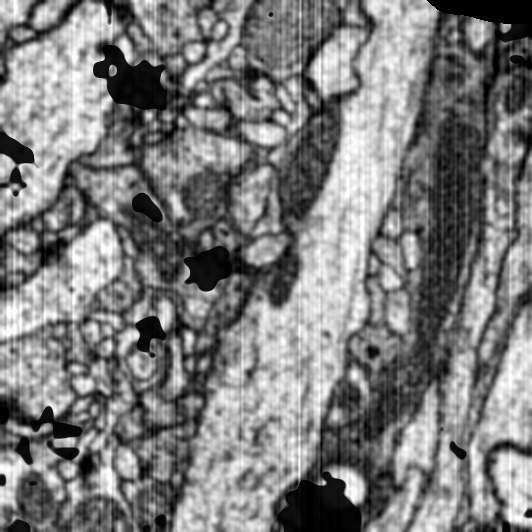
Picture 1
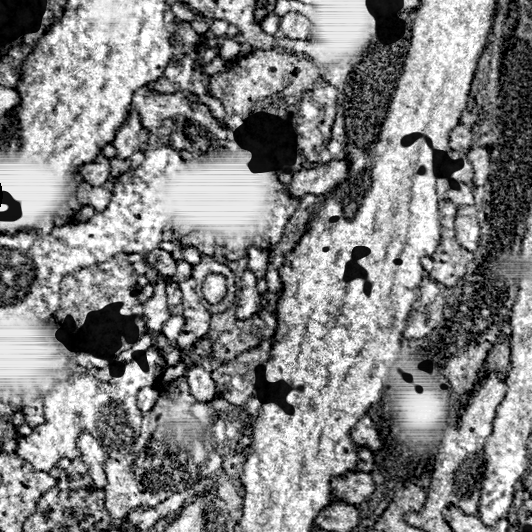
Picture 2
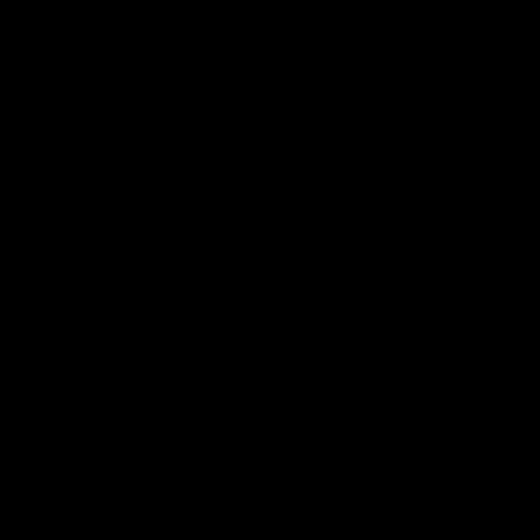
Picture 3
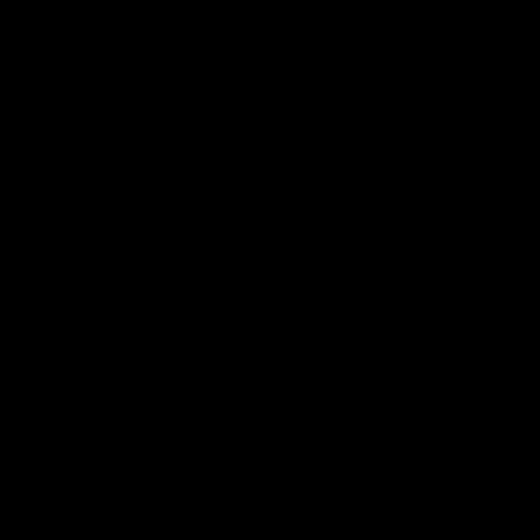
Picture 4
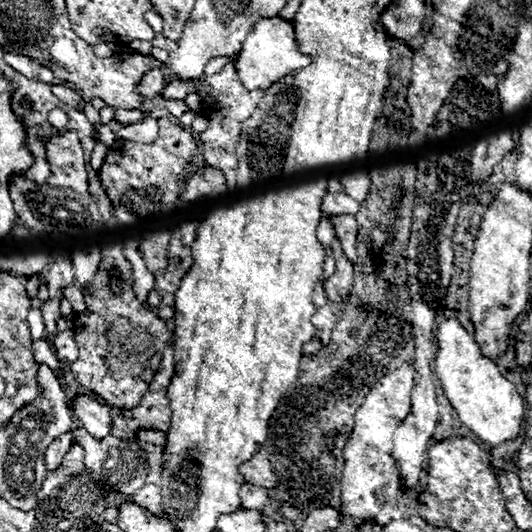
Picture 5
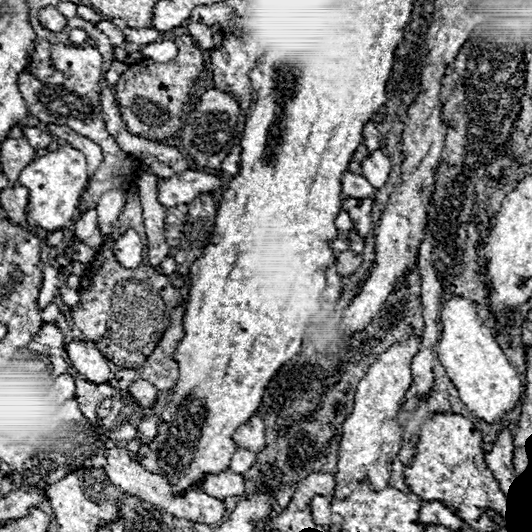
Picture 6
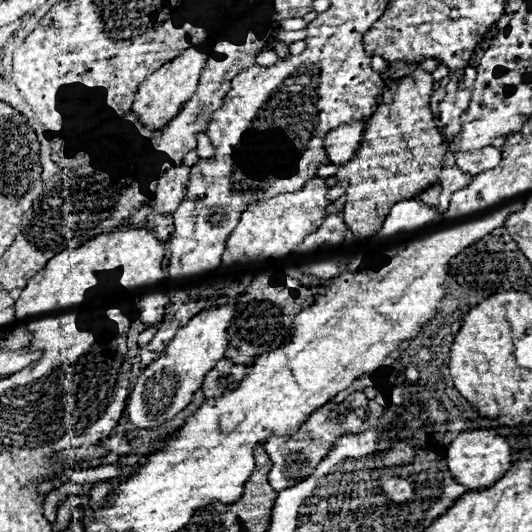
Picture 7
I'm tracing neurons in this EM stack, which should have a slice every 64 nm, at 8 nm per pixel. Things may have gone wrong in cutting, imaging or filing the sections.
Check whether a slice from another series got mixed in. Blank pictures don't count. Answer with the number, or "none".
7

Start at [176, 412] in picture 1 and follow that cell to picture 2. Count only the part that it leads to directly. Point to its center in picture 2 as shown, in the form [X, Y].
[230, 337]

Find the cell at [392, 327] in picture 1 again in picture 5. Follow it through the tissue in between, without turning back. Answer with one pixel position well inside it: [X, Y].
[345, 227]

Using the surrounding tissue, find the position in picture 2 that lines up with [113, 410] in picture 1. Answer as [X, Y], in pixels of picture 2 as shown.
[189, 337]

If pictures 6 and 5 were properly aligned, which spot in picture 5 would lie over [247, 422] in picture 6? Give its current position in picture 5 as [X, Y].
[249, 456]

